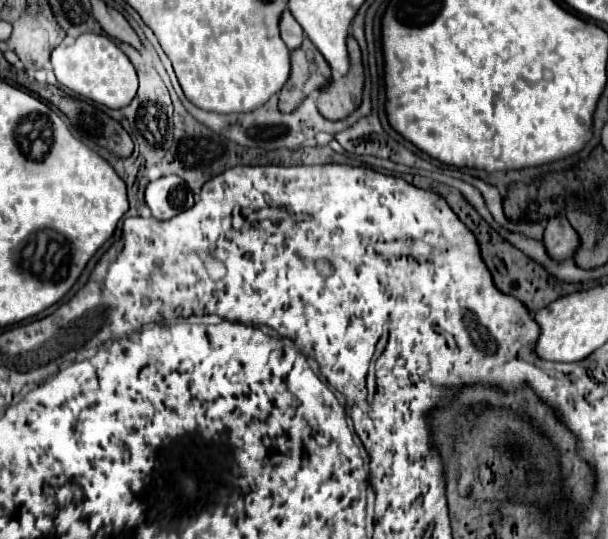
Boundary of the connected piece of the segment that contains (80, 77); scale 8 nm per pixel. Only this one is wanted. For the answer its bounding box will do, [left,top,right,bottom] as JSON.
[52,33,138,109]

